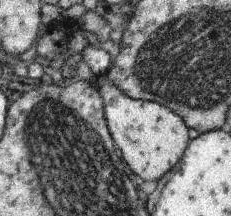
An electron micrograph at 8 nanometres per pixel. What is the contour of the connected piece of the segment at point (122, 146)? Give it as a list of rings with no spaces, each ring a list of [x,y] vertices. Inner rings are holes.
[[[104,75],[96,77],[95,85],[101,96],[106,128],[125,164],[143,181],[161,179],[178,163],[190,142],[188,128],[181,118],[157,102],[129,97]]]

